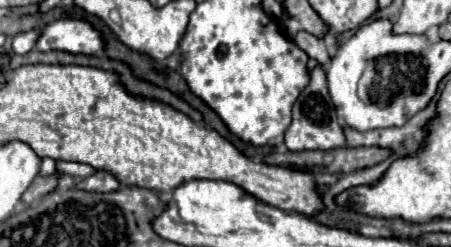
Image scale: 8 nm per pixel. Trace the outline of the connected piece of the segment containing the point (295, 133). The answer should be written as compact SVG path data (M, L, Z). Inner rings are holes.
M316 66L316 70L310 74L308 86L302 90L300 98L294 104L292 110L292 124L286 130L286 148L292 152L303 150L330 150L346 146L346 138L342 132L342 126L338 124L334 104L330 100L328 88L326 88L326 74L322 66Z

